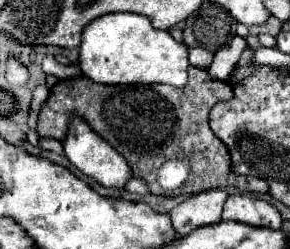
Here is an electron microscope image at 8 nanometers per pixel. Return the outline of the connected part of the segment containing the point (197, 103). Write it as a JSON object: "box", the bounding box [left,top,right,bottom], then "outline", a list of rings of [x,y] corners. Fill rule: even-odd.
{"box":[37,66,267,196],"outline":[[[189,66],[189,82],[185,88],[173,88],[173,86],[165,86],[165,84],[141,84],[141,86],[105,86],[105,84],[97,84],[91,78],[85,76],[77,76],[71,80],[59,80],[53,88],[51,94],[47,98],[47,102],[43,104],[41,112],[39,112],[39,122],[37,122],[37,134],[39,136],[53,136],[57,140],[63,140],[65,132],[67,132],[67,122],[69,122],[69,114],[71,112],[79,112],[91,126],[93,130],[105,138],[127,162],[131,168],[133,178],[141,178],[147,186],[149,192],[155,196],[179,196],[179,194],[197,194],[197,192],[205,192],[211,188],[227,188],[227,186],[235,186],[239,190],[245,192],[267,192],[267,182],[265,180],[257,180],[257,178],[249,178],[249,176],[239,176],[233,174],[231,168],[231,154],[229,148],[211,132],[209,128],[209,110],[221,102],[221,100],[229,100],[231,98],[231,84],[223,82],[223,80],[215,80],[207,74],[207,70],[203,68],[195,68]],[[171,144],[173,150],[169,156],[165,156],[165,160],[169,158],[185,158],[189,160],[189,168],[191,174],[189,178],[177,188],[177,190],[163,190],[157,184],[157,170],[161,162],[155,162],[157,150],[161,146]]]}

